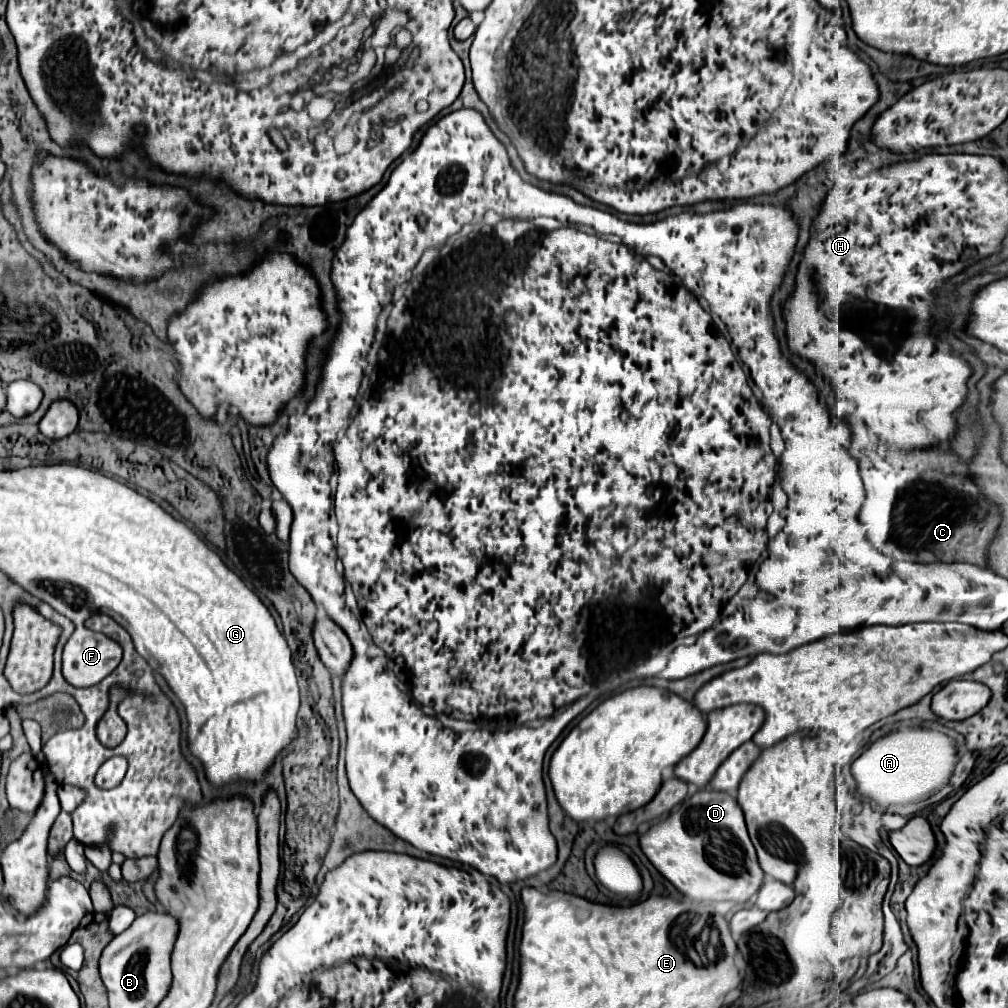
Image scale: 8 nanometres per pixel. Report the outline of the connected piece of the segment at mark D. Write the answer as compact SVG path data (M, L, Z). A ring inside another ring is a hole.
M700 790L692 798L686 798L672 814L666 816L666 820L654 824L646 834L640 836L640 848L666 880L670 880L684 896L698 902L732 900L744 904L760 890L764 880L764 872L756 860L756 850L746 832L742 810L726 792Z

